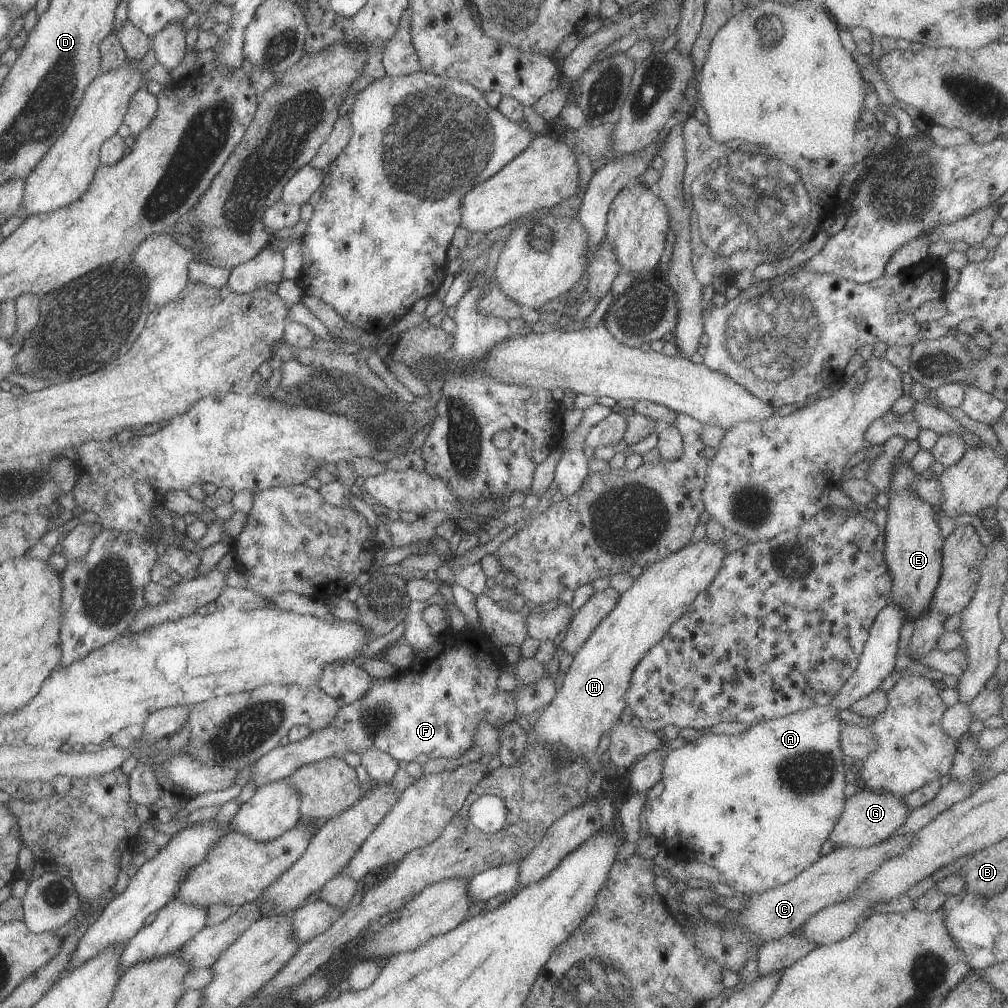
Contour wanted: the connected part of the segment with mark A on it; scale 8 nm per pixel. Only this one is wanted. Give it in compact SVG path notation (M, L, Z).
M894 602L885 606L877 614L876 620L869 628L869 637L864 646L864 650L859 658L858 666L854 674L844 683L840 688L838 694L832 699L828 705L818 704L814 708L798 711L785 717L777 719L770 719L761 723L752 725L750 729L743 733L733 735L725 735L724 733L716 735L714 733L703 732L691 743L686 744L677 749L671 749L667 752L664 766L663 766L663 782L664 790L662 794L656 799L650 799L646 807L646 822L650 834L654 835L663 848L668 848L670 854L676 856L684 856L686 860L693 860L713 866L717 868L725 878L725 883L735 888L739 895L748 897L753 894L760 894L767 890L775 889L777 886L782 886L784 883L790 882L796 878L805 868L812 866L822 854L820 849L822 844L829 839L830 833L834 830L836 823L840 820L841 814L845 809L844 788L846 788L845 776L848 772L844 770L843 750L841 747L841 730L840 718L838 714L845 708L850 708L856 701L868 696L873 690L880 689L880 684L887 677L890 676L896 664L896 652L898 648L898 640L900 640L900 630L905 623L905 610Z

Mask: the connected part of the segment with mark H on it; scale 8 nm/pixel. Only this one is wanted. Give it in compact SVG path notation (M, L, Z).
M708 537L700 539L698 542L688 543L684 546L683 549L676 551L666 558L659 560L658 562L652 563L644 572L633 582L632 588L629 588L626 592L623 592L620 595L620 598L617 600L616 606L608 613L608 616L605 616L600 624L593 630L593 633L590 635L590 638L581 646L580 650L574 654L574 660L570 665L570 668L567 670L564 678L564 683L562 688L557 692L557 695L553 698L553 701L546 706L545 711L541 714L538 722L535 725L532 733L536 735L536 738L540 739L543 743L548 743L549 746L552 744L562 744L566 745L571 751L574 751L579 755L593 754L600 744L600 738L604 733L609 733L611 726L623 716L622 710L627 706L627 690L632 678L632 673L636 668L636 665L641 661L643 656L650 650L657 642L660 642L661 638L664 638L664 635L667 633L667 630L683 615L683 612L696 600L699 592L706 590L712 584L712 581L716 578L718 572L723 565L723 558L726 554L726 539L721 539L717 541L711 541Z

